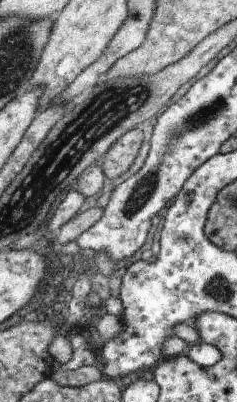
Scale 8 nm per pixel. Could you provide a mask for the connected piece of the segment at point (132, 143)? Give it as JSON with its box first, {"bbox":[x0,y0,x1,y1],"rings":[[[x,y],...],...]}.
{"bbox":[101,126,144,178],"rings":[[[137,126],[124,133],[105,154],[101,165],[107,178],[118,178],[126,173],[134,163],[138,150],[144,142],[142,129]]]}

